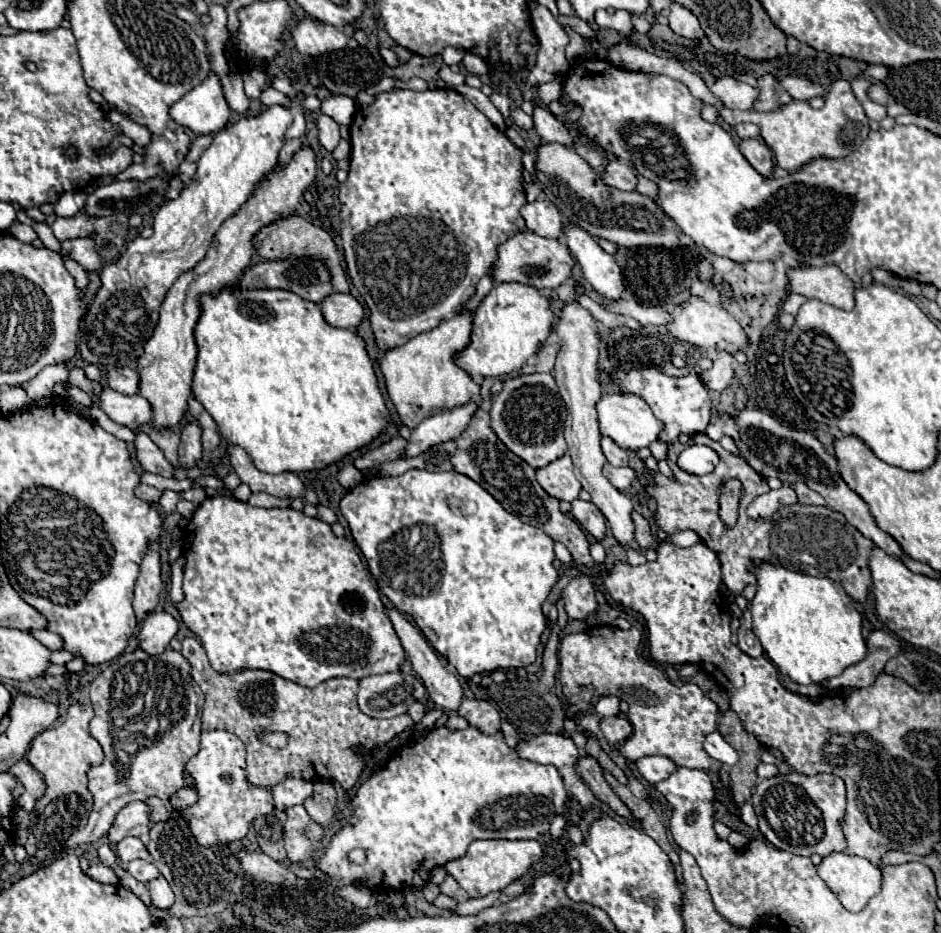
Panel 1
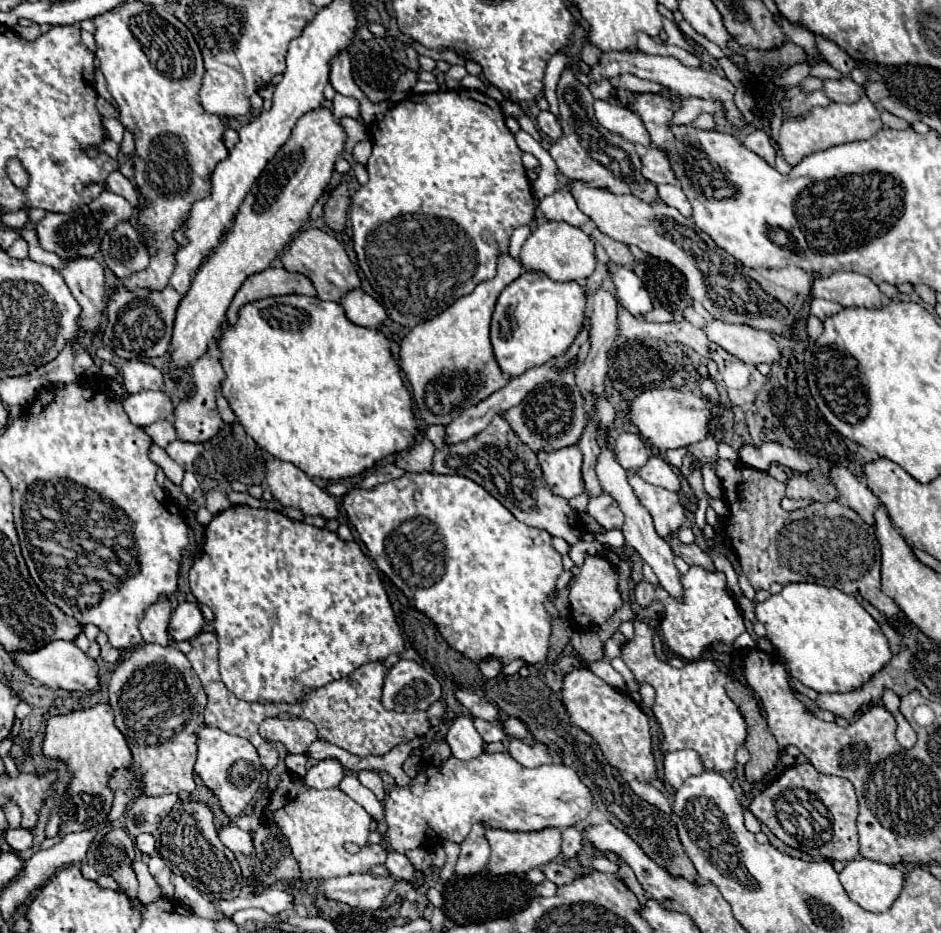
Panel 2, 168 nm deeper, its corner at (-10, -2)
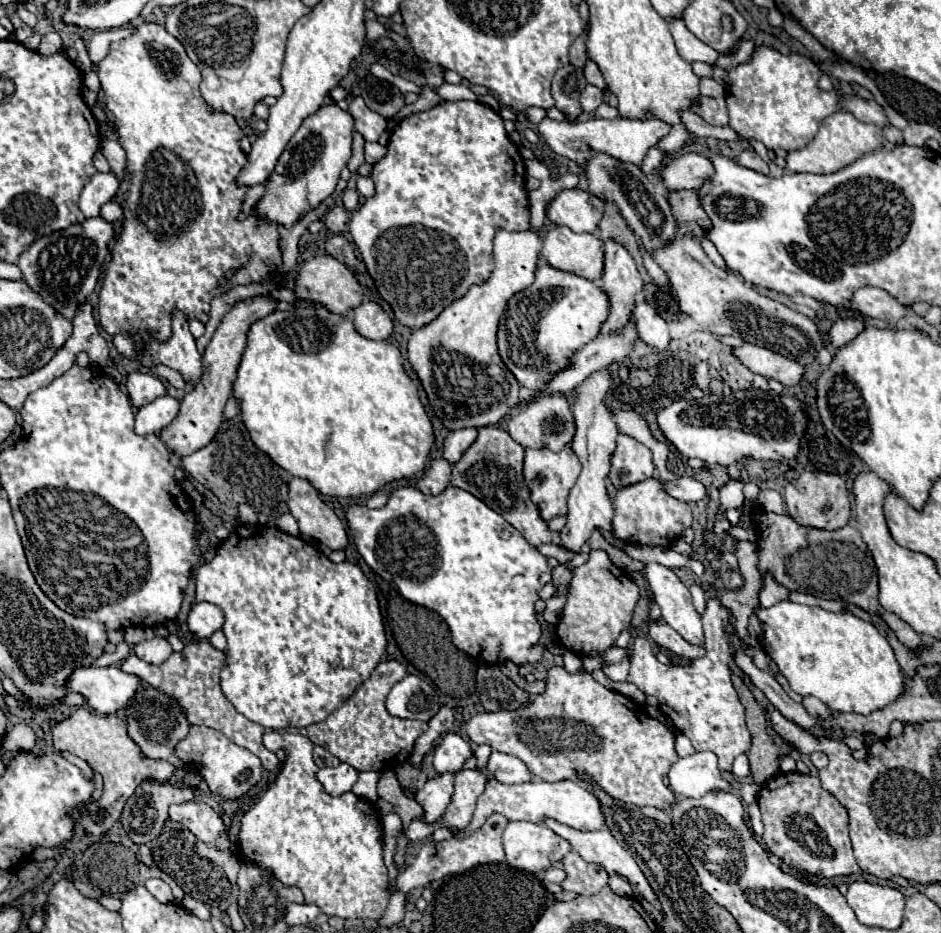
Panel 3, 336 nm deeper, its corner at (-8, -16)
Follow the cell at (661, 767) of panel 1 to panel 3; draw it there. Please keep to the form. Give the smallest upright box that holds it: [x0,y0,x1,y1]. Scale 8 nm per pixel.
[669,752,731,798]

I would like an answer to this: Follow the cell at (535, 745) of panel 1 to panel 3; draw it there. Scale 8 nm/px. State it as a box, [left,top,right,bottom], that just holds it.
[487,752,531,784]

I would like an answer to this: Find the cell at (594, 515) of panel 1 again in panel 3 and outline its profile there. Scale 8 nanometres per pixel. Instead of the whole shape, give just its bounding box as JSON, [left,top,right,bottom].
[611,478,693,548]

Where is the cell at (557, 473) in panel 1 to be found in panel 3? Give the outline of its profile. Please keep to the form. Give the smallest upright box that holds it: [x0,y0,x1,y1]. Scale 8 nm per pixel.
[523,446,581,520]

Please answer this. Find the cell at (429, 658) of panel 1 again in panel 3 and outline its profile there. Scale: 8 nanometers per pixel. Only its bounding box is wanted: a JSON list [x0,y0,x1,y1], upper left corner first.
[467,666,679,810]

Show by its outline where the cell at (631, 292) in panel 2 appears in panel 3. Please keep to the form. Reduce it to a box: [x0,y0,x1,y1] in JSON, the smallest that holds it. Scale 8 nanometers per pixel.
[631,302,669,350]

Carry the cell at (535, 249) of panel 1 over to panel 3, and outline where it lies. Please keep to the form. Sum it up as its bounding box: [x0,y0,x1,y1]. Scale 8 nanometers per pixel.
[541,226,603,280]

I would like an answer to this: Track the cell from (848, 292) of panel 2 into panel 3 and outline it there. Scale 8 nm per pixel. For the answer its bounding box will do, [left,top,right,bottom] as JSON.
[849,288,905,326]

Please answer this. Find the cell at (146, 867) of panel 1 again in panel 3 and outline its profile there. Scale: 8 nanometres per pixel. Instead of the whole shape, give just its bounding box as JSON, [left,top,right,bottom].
[145,878,173,904]

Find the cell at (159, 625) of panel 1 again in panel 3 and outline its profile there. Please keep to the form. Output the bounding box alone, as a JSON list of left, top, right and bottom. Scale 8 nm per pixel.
[187,602,223,640]

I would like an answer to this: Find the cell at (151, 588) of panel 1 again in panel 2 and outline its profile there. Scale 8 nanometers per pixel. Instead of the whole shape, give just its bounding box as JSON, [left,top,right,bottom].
[139,598,171,646]

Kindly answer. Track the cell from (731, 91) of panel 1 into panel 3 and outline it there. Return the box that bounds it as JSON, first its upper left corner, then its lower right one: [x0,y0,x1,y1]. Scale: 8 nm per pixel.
[537,118,671,166]

